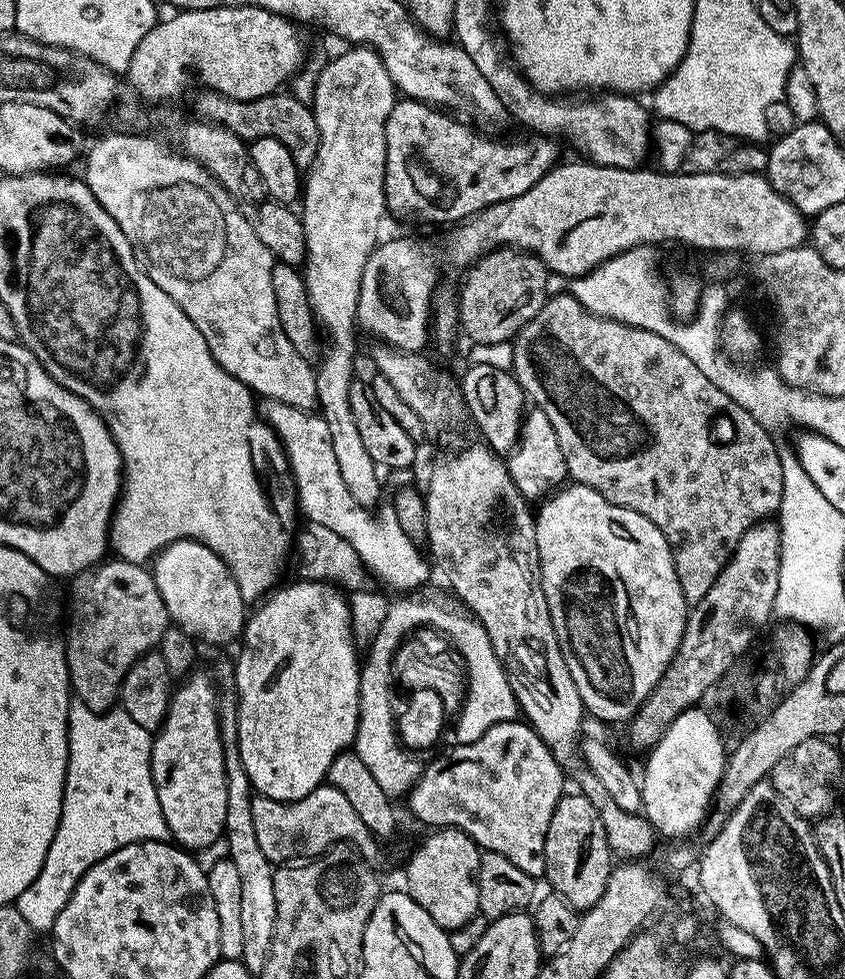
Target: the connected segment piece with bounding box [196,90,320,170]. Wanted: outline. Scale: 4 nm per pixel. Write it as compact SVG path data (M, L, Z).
M209 90L198 92L196 112L200 115L197 117L201 121L218 124L245 142L259 140L261 136L269 136L282 142L282 146L290 150L290 158L294 158L297 169L307 170L316 160L320 141L318 124L311 107L305 101L299 100L296 95L273 94L252 101L235 101L234 98L226 97L218 92Z

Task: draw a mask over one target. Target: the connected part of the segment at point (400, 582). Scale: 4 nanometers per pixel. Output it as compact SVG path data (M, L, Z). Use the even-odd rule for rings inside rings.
M277 400L263 405L262 416L276 432L280 445L288 455L288 468L299 511L303 515L305 512L304 516L309 521L321 523L350 542L368 572L375 579L377 576L386 587L397 588L400 594L406 594L410 588L426 583L429 561L421 545L409 538L406 530L402 530L395 514L380 516L375 520L369 509L358 506L358 502L350 498L350 490L346 490L346 482L342 482L338 462L334 459L334 446L330 446L330 430L326 430L323 418L315 411L303 412Z

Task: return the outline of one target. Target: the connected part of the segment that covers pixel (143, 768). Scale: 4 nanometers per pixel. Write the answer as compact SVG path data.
M73 699L68 706L68 769L64 783L62 798L62 814L58 822L58 830L54 834L54 842L50 842L50 850L46 850L46 862L42 862L42 870L38 878L14 902L14 907L22 918L26 918L33 933L51 933L58 914L62 914L62 906L74 894L82 874L94 866L102 858L114 854L114 850L122 850L122 846L130 846L134 842L169 839L170 833L162 818L162 806L158 806L158 794L154 790L152 777L152 741L153 733L142 730L130 714L122 710L111 712L95 712L80 700Z

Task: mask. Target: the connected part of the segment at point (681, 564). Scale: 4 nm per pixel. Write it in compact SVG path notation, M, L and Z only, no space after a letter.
M567 294L549 295L544 301L542 310L538 310L538 314L534 314L534 318L530 318L526 326L522 326L522 330L511 341L511 346L511 371L524 388L525 397L535 407L541 408L546 418L550 418L554 434L558 434L558 442L562 445L562 458L566 458L569 477L575 483L585 484L598 490L602 498L650 518L650 522L654 522L654 526L662 530L666 542L672 545L674 566L686 602L690 606L702 602L702 598L706 598L706 590L714 586L718 574L728 565L732 551L736 549L736 543L742 538L742 534L746 534L750 526L775 517L779 513L783 490L782 462L780 448L772 441L775 440L773 433L767 432L746 410L736 402L732 402L722 390L718 390L714 383L702 374L702 370L698 370L698 366L694 366L694 362L690 362L690 358L686 358L686 354L678 350L678 346L674 346L674 342L662 338L662 334L654 334L650 330L642 330L632 324L607 320L604 316L585 312L584 307L573 296Z

